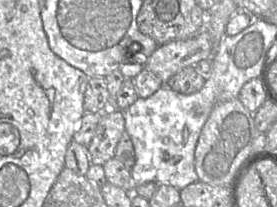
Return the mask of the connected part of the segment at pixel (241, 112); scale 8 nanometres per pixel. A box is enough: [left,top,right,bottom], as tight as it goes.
[195,98,261,186]

